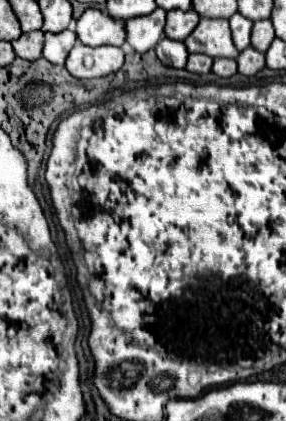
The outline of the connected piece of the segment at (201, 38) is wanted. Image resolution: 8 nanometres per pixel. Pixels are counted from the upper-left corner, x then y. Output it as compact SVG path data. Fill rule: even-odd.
M201 19L199 25L183 43L189 53L203 53L213 59L217 57L237 59L239 55L239 51L233 49L233 41L229 37L229 21Z

